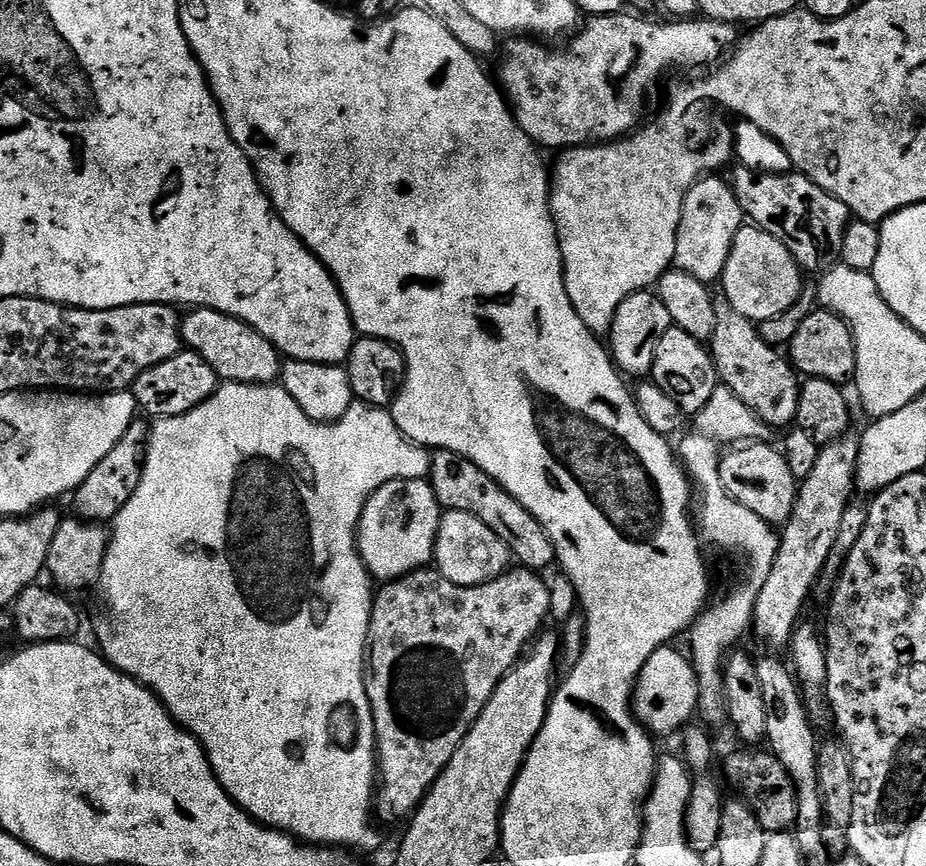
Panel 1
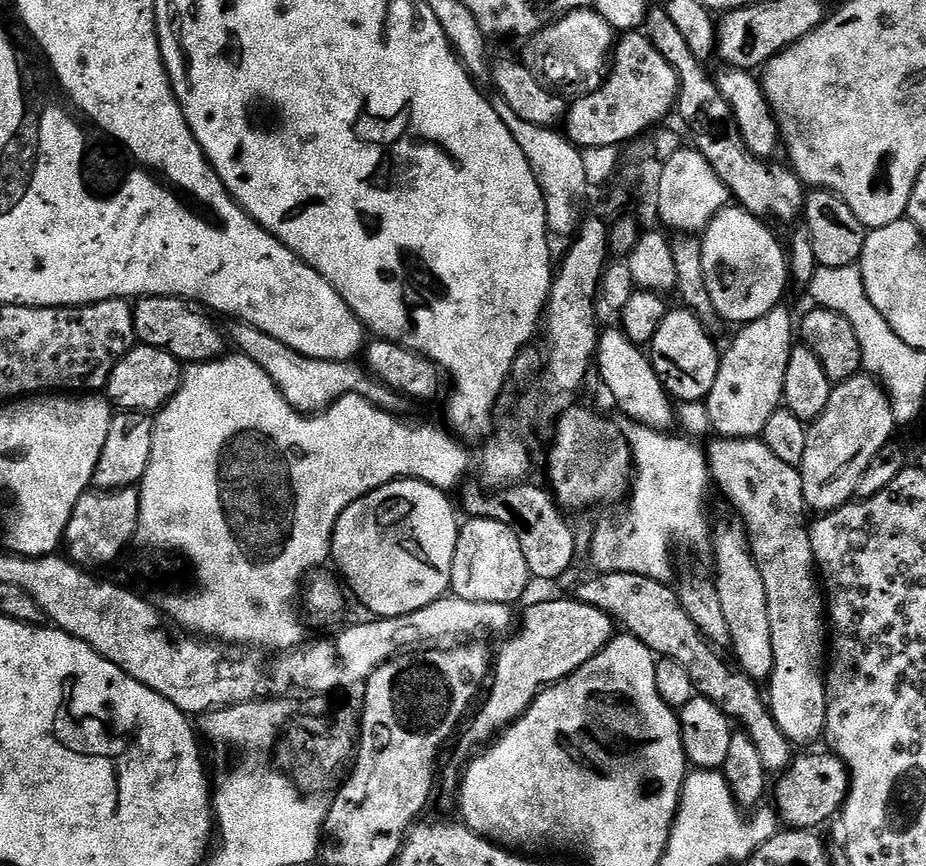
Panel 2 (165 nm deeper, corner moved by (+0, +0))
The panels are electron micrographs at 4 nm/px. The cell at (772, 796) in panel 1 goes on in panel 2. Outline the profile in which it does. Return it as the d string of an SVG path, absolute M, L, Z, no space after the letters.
M824 750L821 756L800 756L797 755L792 763L779 773L777 782L774 784L774 792L776 788L776 804L775 811L778 813L779 819L784 820L789 829L792 830L816 830L819 824L824 824L832 815L839 813L844 807L846 798L848 797L848 787L852 784L852 778L848 770L848 765L844 764L842 758L837 756L831 750Z

